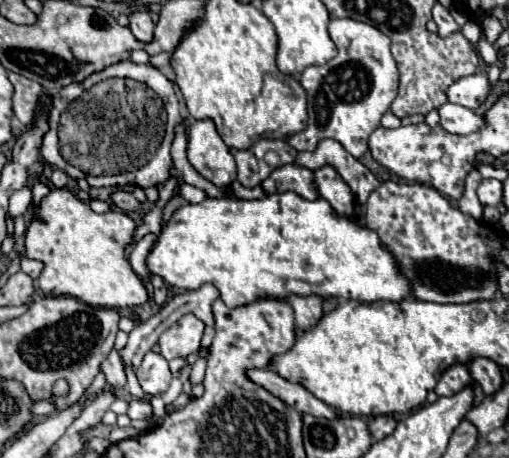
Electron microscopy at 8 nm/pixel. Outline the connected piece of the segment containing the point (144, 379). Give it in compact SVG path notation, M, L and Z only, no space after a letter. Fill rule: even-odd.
M147 352L139 370L137 370L137 380L139 380L141 388L149 396L155 396L169 388L171 378L173 376L169 372L169 362L157 352Z

